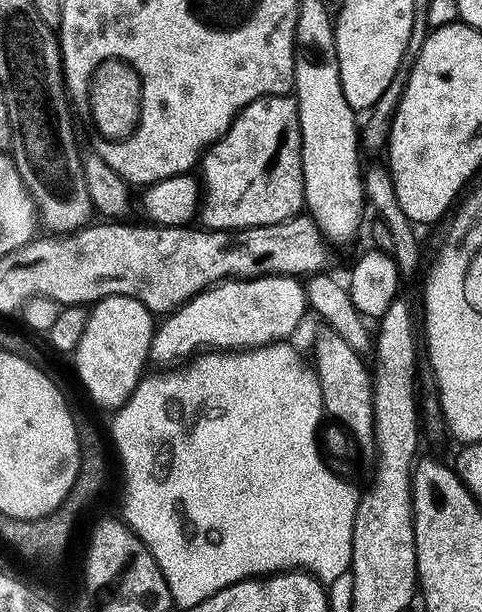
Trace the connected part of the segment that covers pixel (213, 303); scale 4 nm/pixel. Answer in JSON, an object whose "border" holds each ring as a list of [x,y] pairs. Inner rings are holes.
{"border":[[[289,275],[224,280],[195,295],[157,326],[149,358],[158,365],[187,360],[201,349],[243,350],[287,340],[308,313],[305,286]]]}

